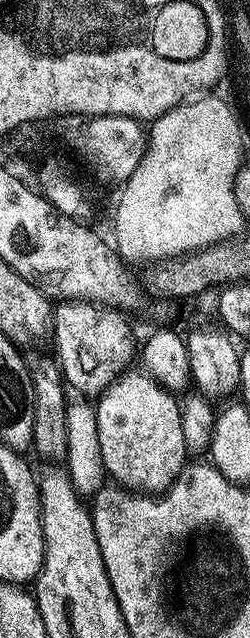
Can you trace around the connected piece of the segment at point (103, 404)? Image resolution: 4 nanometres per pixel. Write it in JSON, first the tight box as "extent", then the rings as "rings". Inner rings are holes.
{"extent":[97,370,189,494],"rings":[[[127,370],[98,397],[97,434],[101,438],[101,458],[107,475],[114,483],[144,494],[162,494],[170,488],[189,463],[185,446],[185,430],[181,430],[181,404],[172,393],[146,371]]]}

